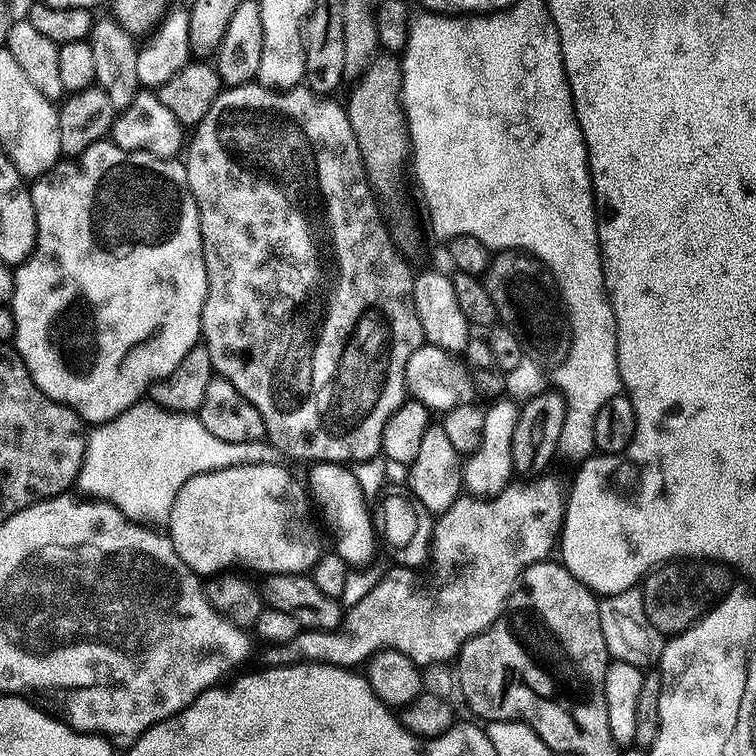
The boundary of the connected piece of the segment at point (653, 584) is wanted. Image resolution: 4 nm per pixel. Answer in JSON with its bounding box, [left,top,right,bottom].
[642,558,734,638]

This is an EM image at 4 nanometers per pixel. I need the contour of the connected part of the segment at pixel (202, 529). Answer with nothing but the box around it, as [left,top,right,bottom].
[166,463,322,578]

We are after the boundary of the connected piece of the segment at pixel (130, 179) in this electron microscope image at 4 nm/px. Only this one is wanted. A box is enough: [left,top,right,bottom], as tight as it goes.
[10,138,208,425]

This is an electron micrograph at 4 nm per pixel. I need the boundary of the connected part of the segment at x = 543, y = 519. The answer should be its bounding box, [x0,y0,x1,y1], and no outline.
[259,474,565,669]

